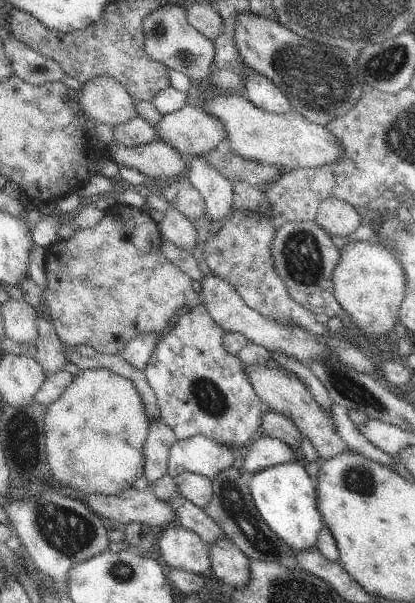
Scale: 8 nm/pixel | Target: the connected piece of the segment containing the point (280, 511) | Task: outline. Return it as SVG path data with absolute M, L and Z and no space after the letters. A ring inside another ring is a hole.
M296 461L286 462L262 470L252 477L249 488L262 521L276 537L279 537L286 545L297 552L318 550L317 539L319 539L319 533L324 527L324 520L318 509L318 493L315 491L309 475L301 463Z

